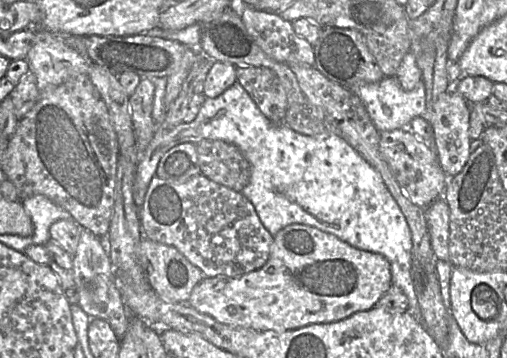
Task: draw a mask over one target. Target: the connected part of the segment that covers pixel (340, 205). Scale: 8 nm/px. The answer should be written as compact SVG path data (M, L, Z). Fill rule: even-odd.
M239 82L234 83L230 88L223 92L220 96L216 98L206 98L205 101L199 110L196 118L190 123L181 123L173 128L164 128L162 124L158 126L155 130L154 137L152 138L150 144L146 150L140 154L140 161L138 162L135 180L133 184L133 199L137 208L141 208L144 198L148 189L148 186L155 176L157 166L159 164L162 156L169 151L171 148L183 144L183 143L193 143L197 144L205 139L213 140L222 140L231 144L234 144L239 148L244 157L249 161L251 165L251 177L249 183L246 187L240 192L243 194L247 200L253 205L262 225L264 228L272 235L275 236L281 229L292 224L303 224L311 227L315 227L323 232L330 233L340 240L348 243L349 245L368 252L381 254L384 256L390 263L391 268L391 278L392 285L400 288L403 293L408 298L408 312L412 314L419 322L422 323L420 308L418 304L417 295L415 292L415 286L412 277L412 236L401 209L399 208L397 202L392 197L388 188L386 187L380 173L372 167L351 145L349 145L344 139L334 134L321 134L317 136L306 136L300 133L295 132L285 123L274 124L269 119L267 119L262 112L259 110L255 102L251 99L246 90L240 85Z

